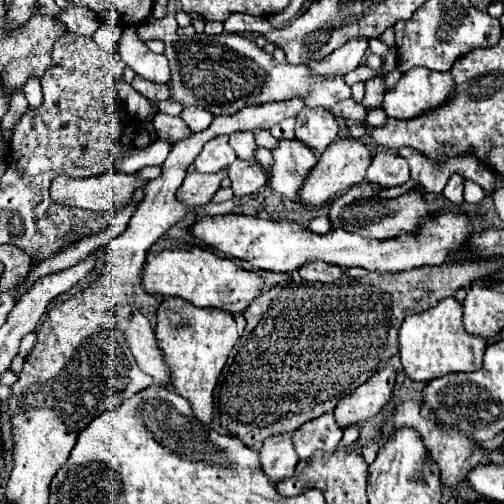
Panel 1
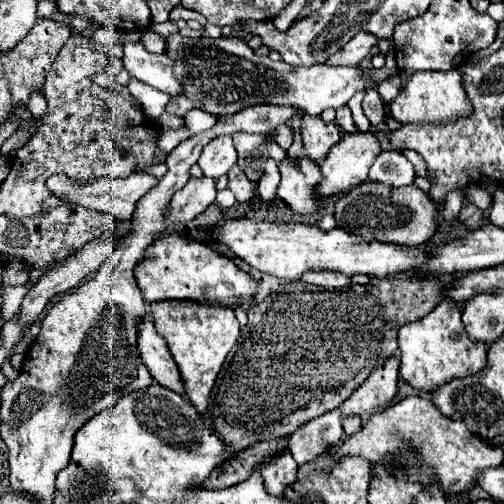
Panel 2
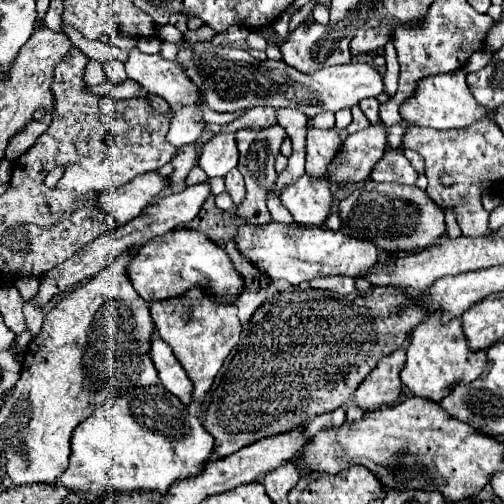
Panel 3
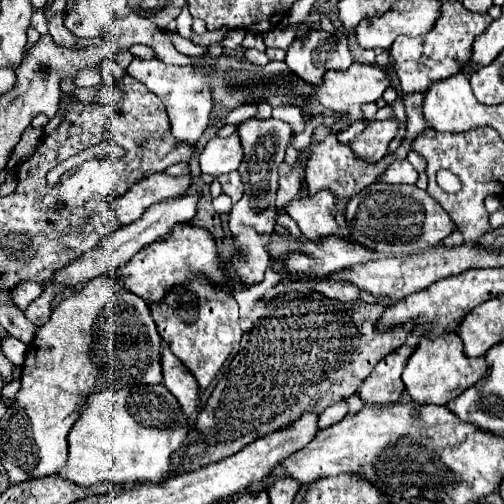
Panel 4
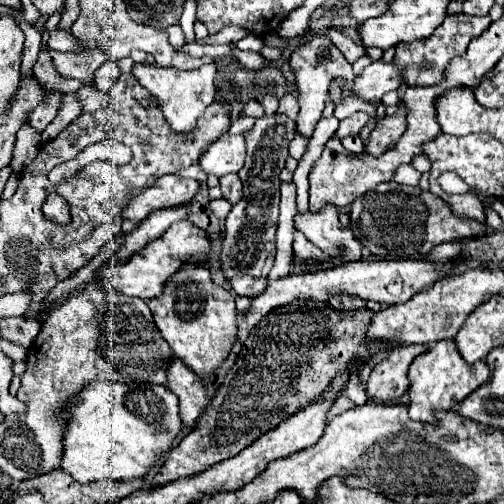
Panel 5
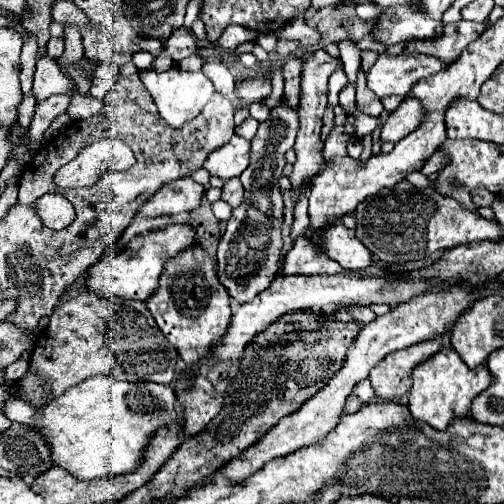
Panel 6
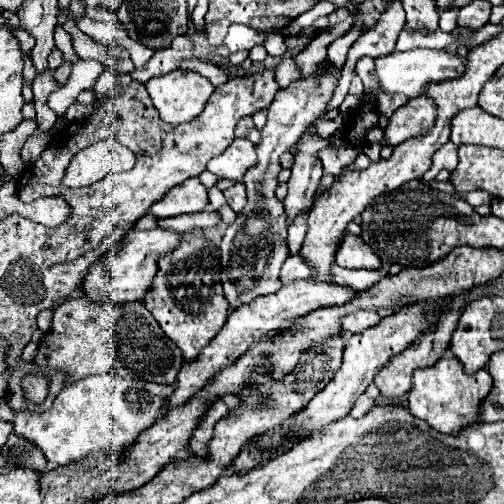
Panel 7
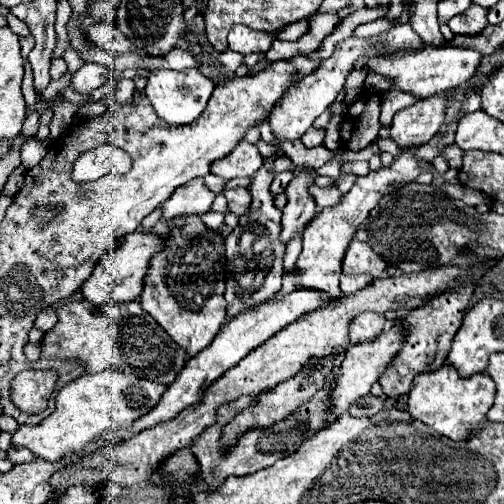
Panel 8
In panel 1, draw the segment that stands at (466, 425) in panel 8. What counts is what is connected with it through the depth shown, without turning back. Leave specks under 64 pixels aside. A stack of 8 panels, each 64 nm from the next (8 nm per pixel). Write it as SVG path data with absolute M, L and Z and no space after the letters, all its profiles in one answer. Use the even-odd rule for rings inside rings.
M444 298L436 308L412 314L404 320L398 332L398 348L404 376L408 376L414 382L428 384L430 380L436 380L452 372L480 370L486 342L484 338L464 332L462 304L456 298Z

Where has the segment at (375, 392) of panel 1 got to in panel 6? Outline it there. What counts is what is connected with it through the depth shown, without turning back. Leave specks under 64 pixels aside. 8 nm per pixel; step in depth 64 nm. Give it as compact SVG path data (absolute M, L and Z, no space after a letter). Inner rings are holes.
M444 334L432 340L424 340L416 346L404 348L400 352L388 354L376 368L370 372L370 382L376 390L376 396L382 400L394 400L406 394L412 386L412 370L432 358L444 346Z

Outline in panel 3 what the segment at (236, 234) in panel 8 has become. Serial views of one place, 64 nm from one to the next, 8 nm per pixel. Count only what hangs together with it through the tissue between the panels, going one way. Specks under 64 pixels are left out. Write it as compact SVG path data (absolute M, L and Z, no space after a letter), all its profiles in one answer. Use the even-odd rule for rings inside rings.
M270 124L268 128L244 128L236 132L236 142L238 142L238 150L240 150L240 162L238 162L238 170L244 176L246 182L246 198L244 202L236 208L236 216L242 218L246 224L252 226L262 226L272 222L270 212L266 208L266 196L272 190L274 182L276 182L276 170L274 170L274 160L280 154L280 146L286 138L286 130L280 124Z

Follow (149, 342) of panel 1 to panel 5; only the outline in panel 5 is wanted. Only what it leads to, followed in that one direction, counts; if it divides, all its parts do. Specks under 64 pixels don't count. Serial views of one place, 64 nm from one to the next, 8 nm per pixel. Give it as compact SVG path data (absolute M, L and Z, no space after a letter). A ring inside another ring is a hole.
M174 360L170 364L166 386L180 400L180 418L184 422L184 428L192 430L200 420L202 412L206 410L206 406L210 404L210 396L206 394L204 380L196 376L190 368L186 368L180 360Z

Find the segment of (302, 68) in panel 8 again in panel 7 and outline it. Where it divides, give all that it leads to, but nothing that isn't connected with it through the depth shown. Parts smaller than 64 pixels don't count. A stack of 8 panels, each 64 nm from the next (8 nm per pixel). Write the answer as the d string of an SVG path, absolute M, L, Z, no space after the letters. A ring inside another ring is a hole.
M294 57L284 59L276 66L276 74L278 74L276 80L278 80L280 90L287 88L291 82L295 81L300 76L300 69L294 59Z

